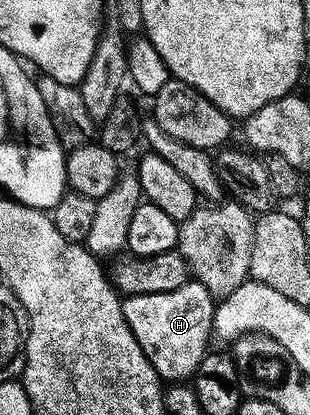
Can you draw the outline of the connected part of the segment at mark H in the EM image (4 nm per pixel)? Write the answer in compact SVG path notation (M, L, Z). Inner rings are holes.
M191 283L172 291L172 295L140 295L127 297L122 310L136 335L136 343L148 355L152 367L166 383L186 383L198 372L207 353L211 352L214 334L216 299L208 287ZM174 381L174 382L170 382Z

